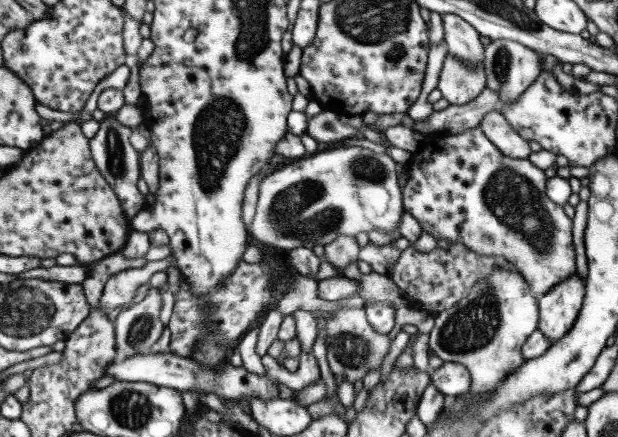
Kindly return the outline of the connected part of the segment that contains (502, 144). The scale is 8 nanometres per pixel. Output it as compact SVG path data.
M498 109L488 112L479 127L504 156L511 159L529 159L532 153L529 143L514 131Z

